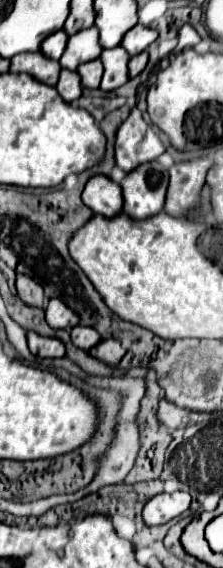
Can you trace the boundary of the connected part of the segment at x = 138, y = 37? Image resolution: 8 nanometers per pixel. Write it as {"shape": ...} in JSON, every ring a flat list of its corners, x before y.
{"shape":[[135,25,133,29,129,29,129,33,125,33,123,41,121,41,121,47,125,47,125,51,129,55,139,55,143,53,153,41,157,39,157,31,155,29,149,29,149,27,143,27,143,25]]}

